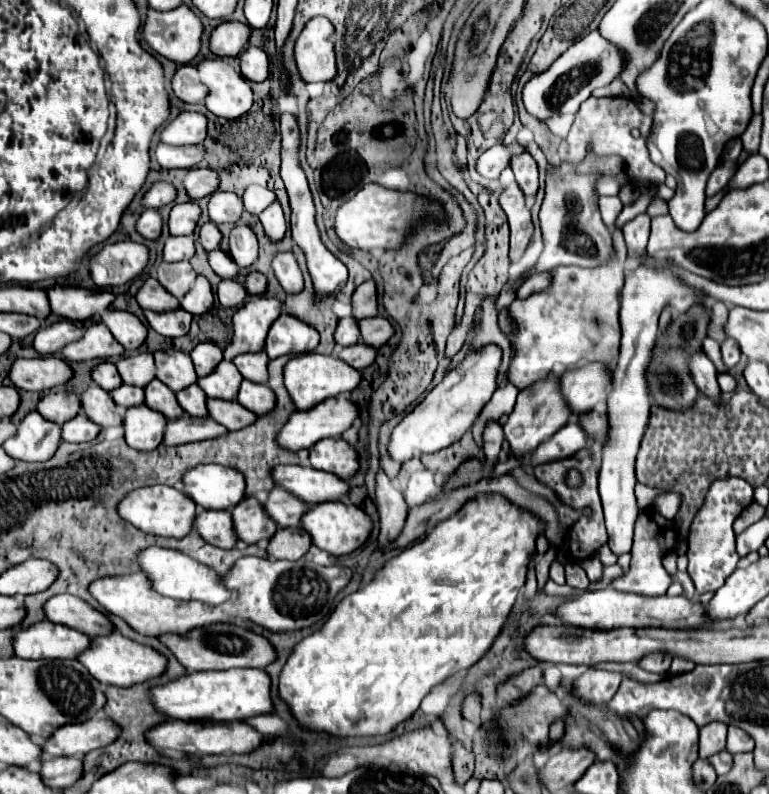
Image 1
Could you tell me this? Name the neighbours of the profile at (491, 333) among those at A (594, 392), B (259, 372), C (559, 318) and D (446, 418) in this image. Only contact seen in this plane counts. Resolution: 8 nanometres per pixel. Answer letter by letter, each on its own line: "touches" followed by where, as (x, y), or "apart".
A: apart
B: apart
C: touches (510, 359)
D: touches (501, 359)

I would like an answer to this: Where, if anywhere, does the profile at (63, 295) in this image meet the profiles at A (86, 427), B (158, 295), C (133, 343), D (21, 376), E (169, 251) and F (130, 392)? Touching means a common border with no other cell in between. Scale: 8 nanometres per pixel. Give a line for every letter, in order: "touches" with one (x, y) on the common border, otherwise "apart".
A: apart
B: apart
C: touches (104, 309)
D: apart
E: apart
F: apart

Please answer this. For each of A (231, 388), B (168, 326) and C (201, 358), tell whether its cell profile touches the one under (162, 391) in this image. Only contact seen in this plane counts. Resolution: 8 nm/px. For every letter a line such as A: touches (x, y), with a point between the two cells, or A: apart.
A: apart
B: apart
C: apart

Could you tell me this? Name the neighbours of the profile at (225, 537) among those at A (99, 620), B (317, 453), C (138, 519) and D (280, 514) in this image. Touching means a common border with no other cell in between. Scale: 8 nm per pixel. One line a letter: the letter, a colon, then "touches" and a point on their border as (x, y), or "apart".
A: apart
B: apart
C: touches (193, 519)
D: apart

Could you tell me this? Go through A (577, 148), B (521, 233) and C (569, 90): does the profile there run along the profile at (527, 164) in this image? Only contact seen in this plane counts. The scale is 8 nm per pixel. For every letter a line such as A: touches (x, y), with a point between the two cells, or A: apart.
A: apart
B: touches (519, 187)
C: apart

